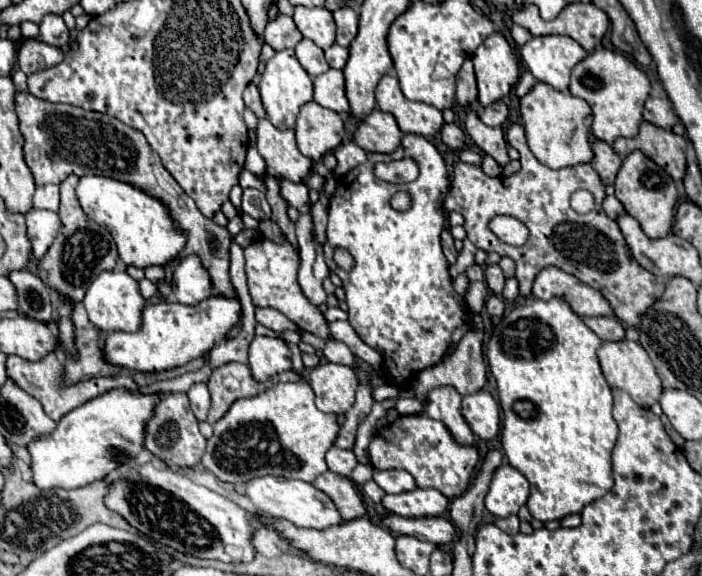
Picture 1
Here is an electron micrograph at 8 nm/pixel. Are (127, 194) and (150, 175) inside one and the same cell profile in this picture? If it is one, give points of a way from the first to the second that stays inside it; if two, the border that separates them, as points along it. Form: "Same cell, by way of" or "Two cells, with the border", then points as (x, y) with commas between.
Two cells, with the border (115, 179), (140, 186), (141, 189), (148, 190), (155, 197)

